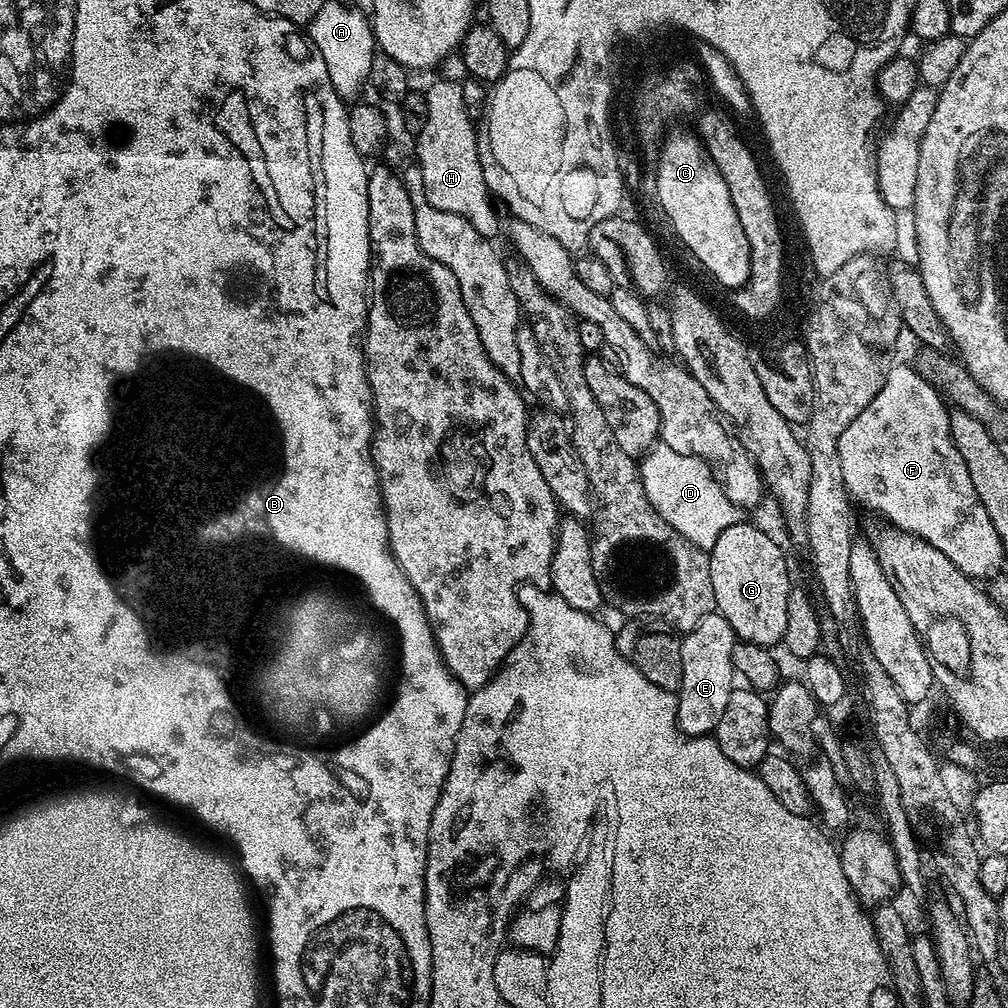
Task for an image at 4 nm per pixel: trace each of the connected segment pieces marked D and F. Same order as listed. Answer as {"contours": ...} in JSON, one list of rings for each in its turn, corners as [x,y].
{"contours":[[[[660,442],[639,461],[638,467],[644,493],[654,510],[658,510],[661,518],[670,522],[670,526],[691,544],[711,550],[722,530],[741,523],[741,509],[725,494],[724,487],[705,460],[683,456]]],[[[915,367],[887,369],[884,385],[868,406],[846,427],[838,442],[841,455],[842,478],[845,490],[855,503],[877,512],[894,528],[912,532],[918,538],[930,542],[950,562],[959,564],[967,576],[977,582],[1001,575],[1006,550],[999,540],[998,531],[990,522],[986,509],[979,501],[978,493],[966,470],[957,446],[951,440],[949,409],[941,393],[917,371]]]]}

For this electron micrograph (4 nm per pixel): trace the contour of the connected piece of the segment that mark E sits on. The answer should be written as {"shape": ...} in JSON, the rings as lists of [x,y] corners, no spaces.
{"shape":[[[716,611],[702,618],[698,626],[681,639],[683,674],[678,689],[676,722],[685,735],[706,736],[715,731],[736,684],[733,648],[737,642],[733,628]]]}

